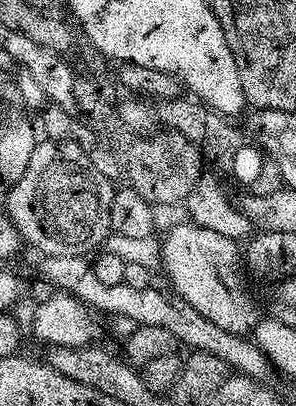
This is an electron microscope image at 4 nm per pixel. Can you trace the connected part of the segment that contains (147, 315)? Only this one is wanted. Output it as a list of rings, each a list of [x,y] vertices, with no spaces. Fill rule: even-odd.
[[[46,255],[39,259],[37,265],[38,276],[51,283],[56,290],[65,291],[69,295],[82,300],[94,310],[125,315],[132,324],[163,325],[172,333],[176,342],[181,342],[190,350],[215,353],[217,357],[227,361],[227,365],[237,373],[247,375],[260,383],[276,384],[279,372],[272,361],[259,349],[259,345],[252,338],[236,335],[221,329],[213,321],[209,321],[203,314],[187,301],[178,296],[168,298],[158,286],[152,285],[145,289],[136,289],[126,283],[119,285],[106,285],[96,276],[92,262],[85,255]]]

